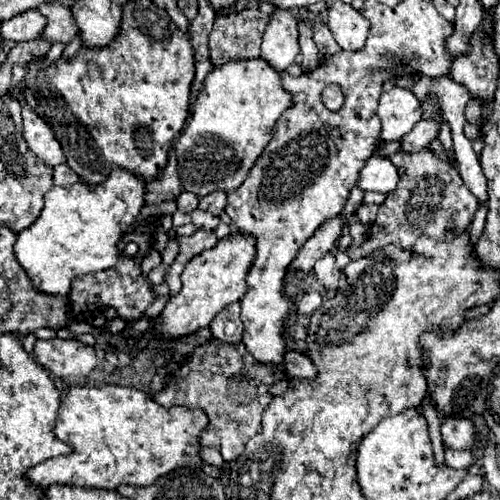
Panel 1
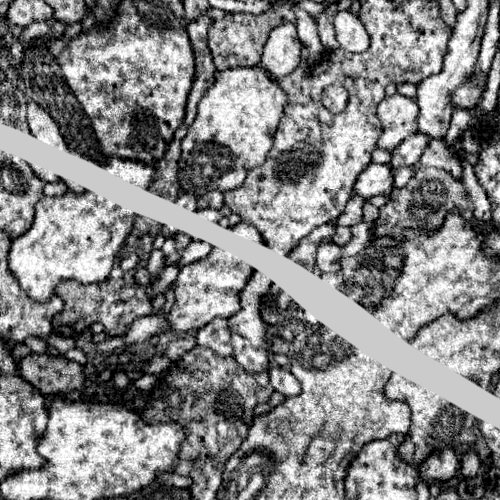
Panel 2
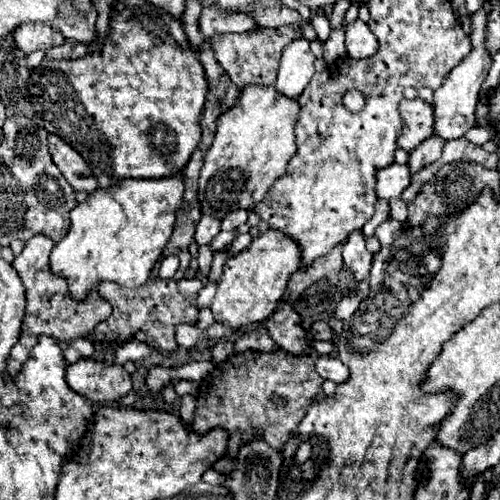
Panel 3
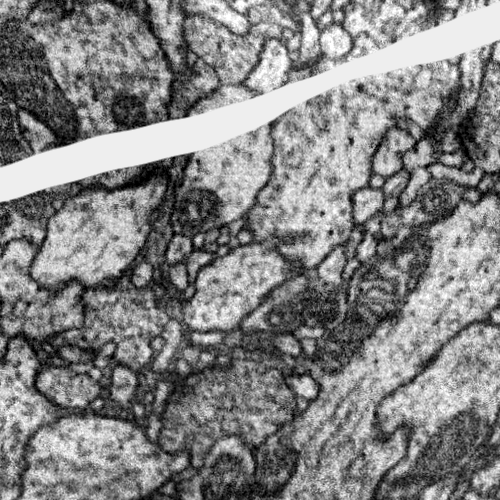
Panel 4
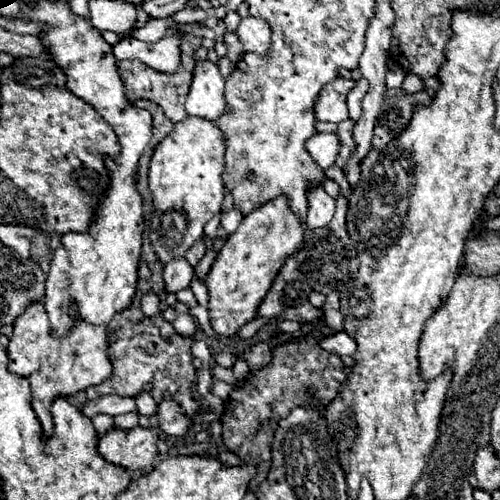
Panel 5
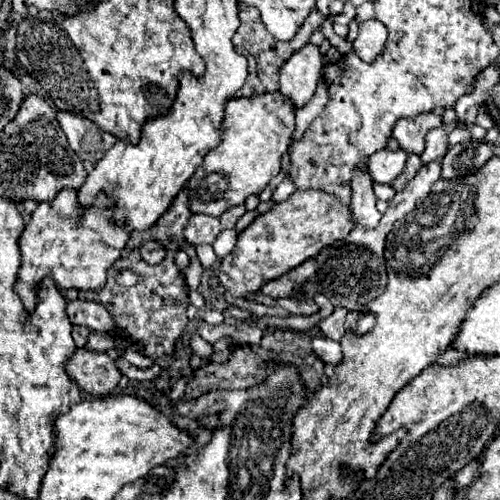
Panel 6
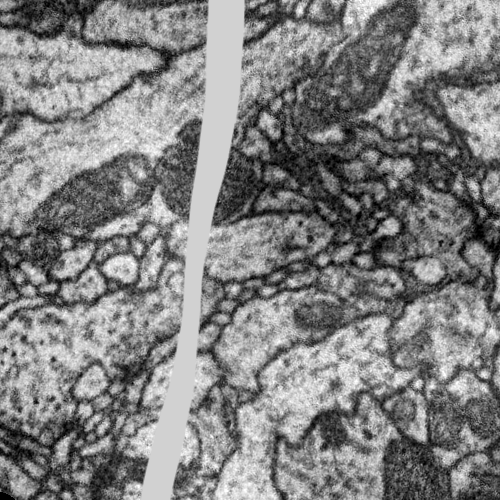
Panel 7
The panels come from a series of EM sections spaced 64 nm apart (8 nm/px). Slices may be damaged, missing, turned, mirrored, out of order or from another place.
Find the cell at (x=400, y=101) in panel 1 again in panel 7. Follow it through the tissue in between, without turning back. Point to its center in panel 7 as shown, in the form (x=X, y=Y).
(x=89, y=285)

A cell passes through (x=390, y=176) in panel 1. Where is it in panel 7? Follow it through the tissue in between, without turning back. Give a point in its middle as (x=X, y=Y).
(x=122, y=268)

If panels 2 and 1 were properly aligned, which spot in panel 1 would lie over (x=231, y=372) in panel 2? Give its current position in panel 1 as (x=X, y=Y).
(x=242, y=360)

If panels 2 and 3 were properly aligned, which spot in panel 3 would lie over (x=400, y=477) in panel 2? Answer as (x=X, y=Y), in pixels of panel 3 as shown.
(x=454, y=456)

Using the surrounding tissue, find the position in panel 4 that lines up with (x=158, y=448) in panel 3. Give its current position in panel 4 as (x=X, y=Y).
(x=125, y=452)

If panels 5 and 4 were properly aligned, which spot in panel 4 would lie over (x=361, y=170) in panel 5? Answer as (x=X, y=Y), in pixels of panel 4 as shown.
(x=387, y=234)

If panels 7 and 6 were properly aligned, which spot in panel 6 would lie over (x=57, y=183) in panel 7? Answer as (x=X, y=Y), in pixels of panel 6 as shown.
(x=478, y=218)

